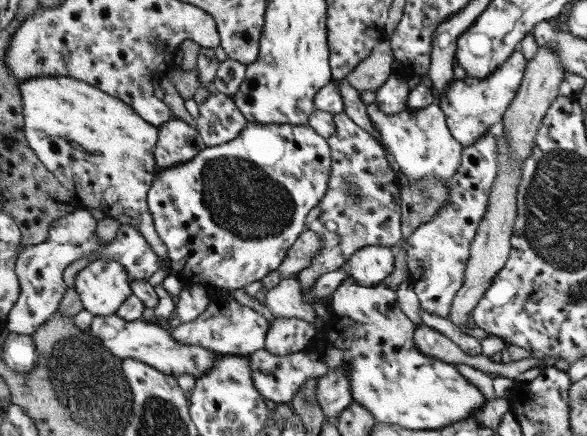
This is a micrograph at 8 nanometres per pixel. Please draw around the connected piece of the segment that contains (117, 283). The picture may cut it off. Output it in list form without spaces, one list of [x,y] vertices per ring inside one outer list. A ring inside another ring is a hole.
[[[105,258],[87,263],[86,267],[77,273],[75,289],[85,310],[94,317],[116,315],[118,308],[133,293],[124,266],[114,260],[105,260]]]

